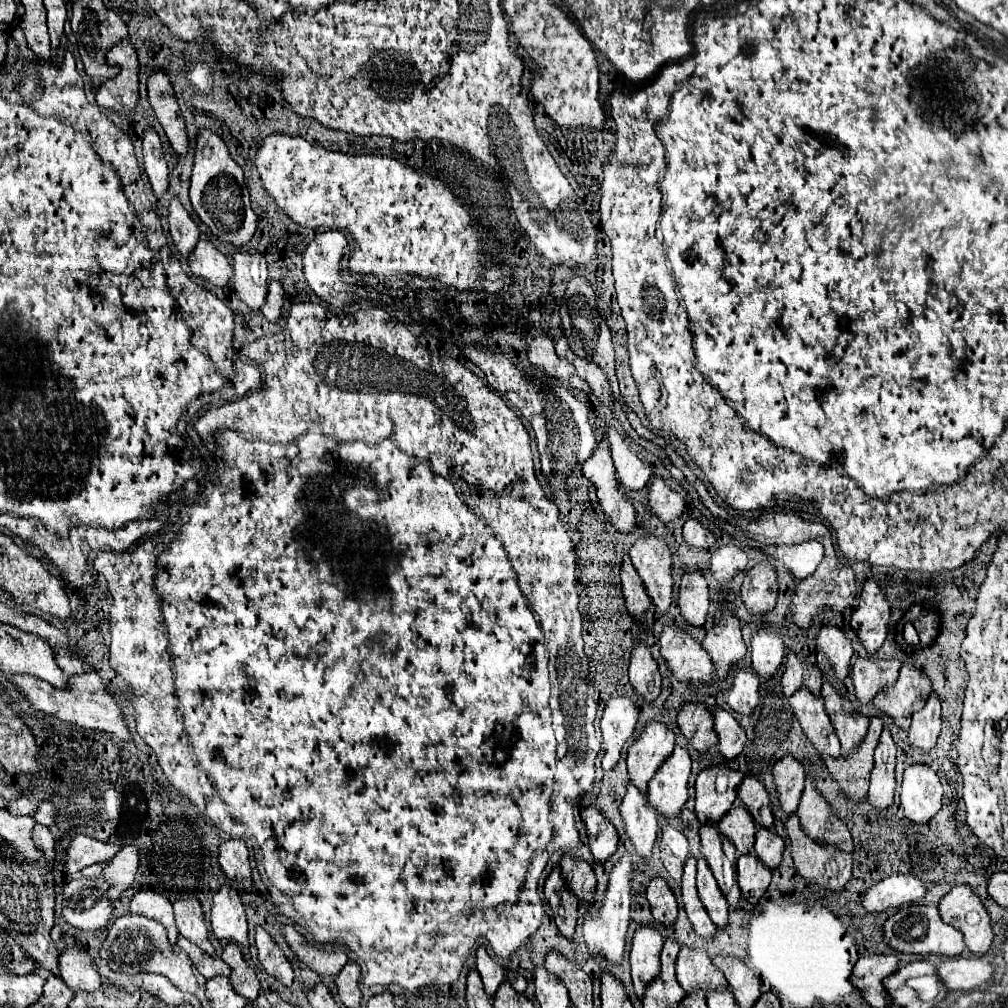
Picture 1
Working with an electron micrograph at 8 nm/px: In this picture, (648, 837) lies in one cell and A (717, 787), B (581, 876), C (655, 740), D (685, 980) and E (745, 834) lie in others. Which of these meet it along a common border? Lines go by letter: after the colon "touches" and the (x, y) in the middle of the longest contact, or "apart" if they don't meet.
A: apart
B: apart
C: touches (637, 789)
D: apart
E: apart

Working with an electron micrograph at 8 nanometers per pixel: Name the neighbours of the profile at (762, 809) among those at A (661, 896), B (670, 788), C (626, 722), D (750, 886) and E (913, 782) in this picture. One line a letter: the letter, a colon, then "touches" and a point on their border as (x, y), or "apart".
A: apart
B: apart
C: apart
D: apart
E: apart

